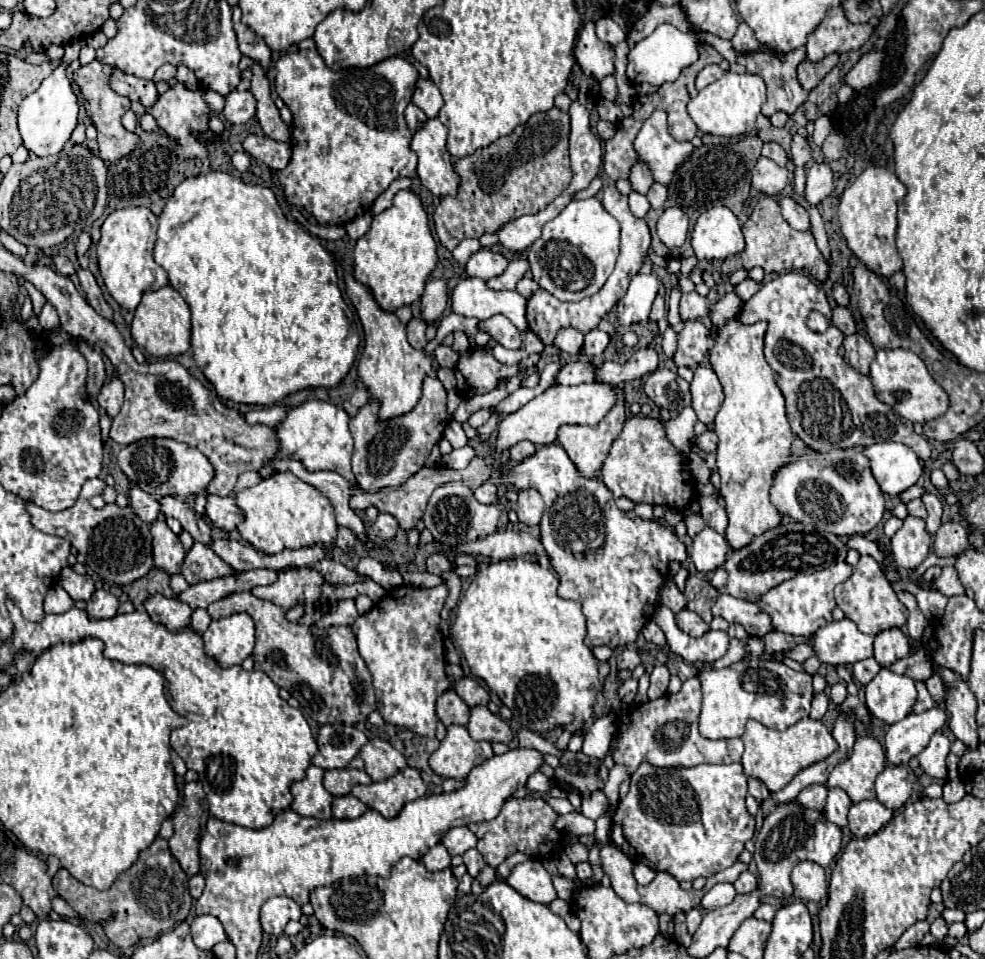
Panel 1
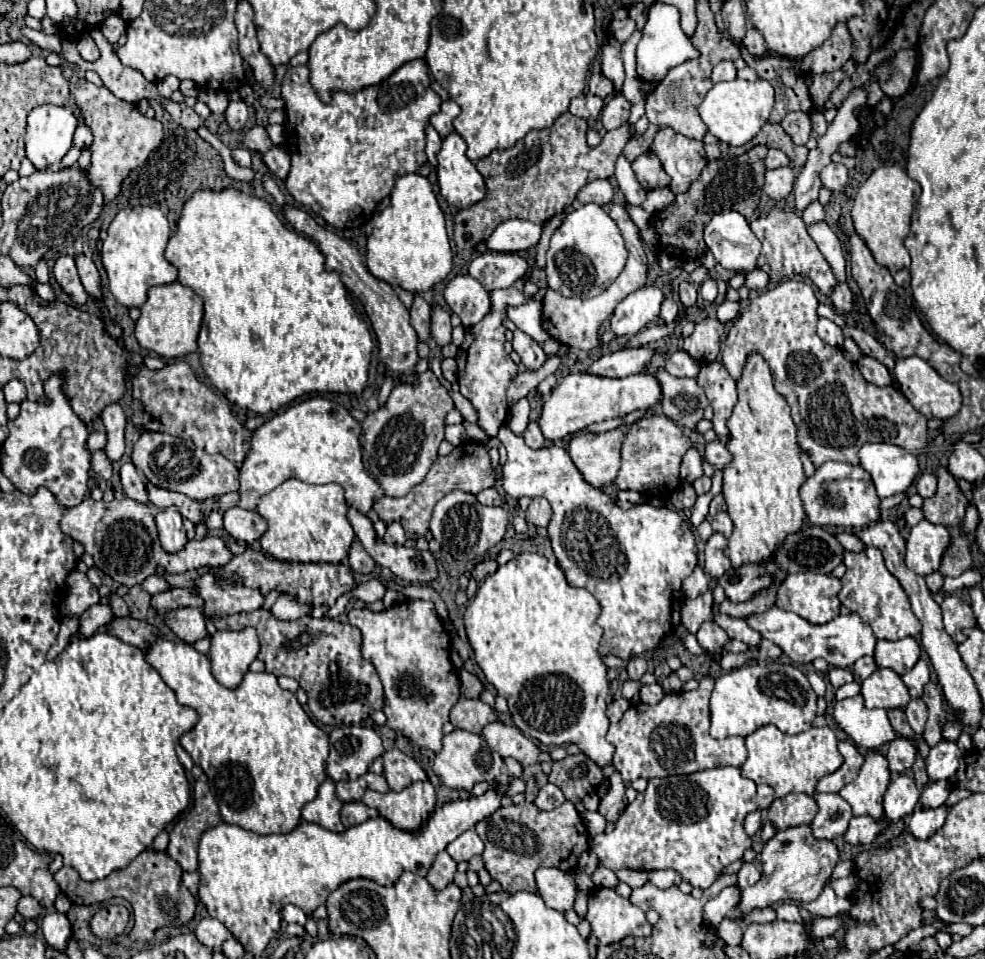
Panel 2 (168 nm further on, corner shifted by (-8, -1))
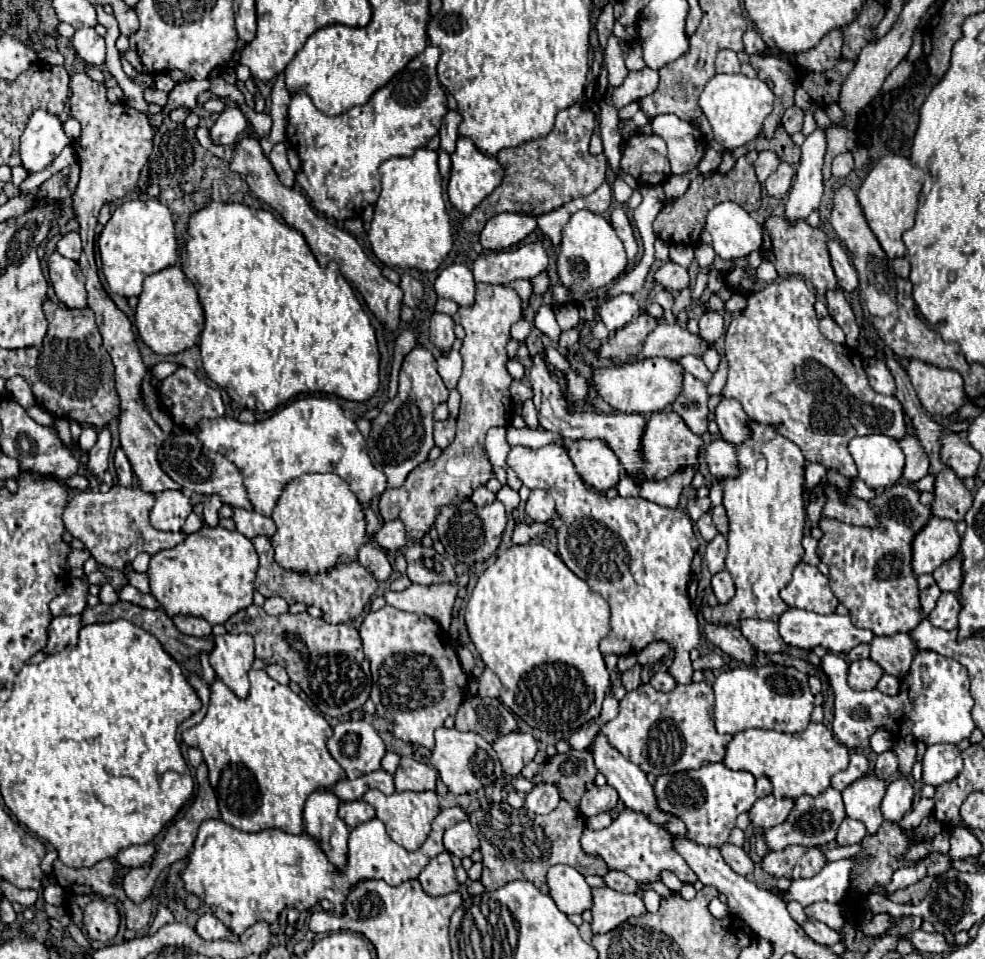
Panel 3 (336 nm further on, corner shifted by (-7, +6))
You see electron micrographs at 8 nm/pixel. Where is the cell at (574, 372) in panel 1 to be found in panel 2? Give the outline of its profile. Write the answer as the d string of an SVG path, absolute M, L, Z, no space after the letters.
M639 347L639 349L621 349L613 353L601 355L597 361L593 361L587 369L589 375L599 377L627 377L641 373L649 357L653 355L653 349Z

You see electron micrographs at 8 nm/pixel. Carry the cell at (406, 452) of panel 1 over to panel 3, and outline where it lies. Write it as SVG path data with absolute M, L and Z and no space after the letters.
M418 344L404 356L398 380L398 396L384 404L380 416L372 422L372 432L368 438L368 454L372 464L386 474L388 488L398 488L406 476L426 460L430 448L434 446L432 414L434 408L446 400L448 388L436 370L436 358L426 346Z

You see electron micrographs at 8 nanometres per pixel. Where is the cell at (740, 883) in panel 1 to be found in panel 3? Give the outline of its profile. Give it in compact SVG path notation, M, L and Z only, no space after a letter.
M722 844L720 852L722 852L722 858L726 860L726 864L728 864L734 872L738 872L740 876L752 874L754 862L748 858L748 854L746 854L742 848L738 848L738 846L734 846L734 844Z

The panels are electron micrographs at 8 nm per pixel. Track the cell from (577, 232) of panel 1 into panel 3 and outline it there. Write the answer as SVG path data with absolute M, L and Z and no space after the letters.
M580 210L570 218L562 234L562 248L558 254L558 274L562 284L570 292L578 296L594 294L606 288L608 284L612 284L624 272L626 264L628 260L626 260L624 244L616 236L608 220L604 220L598 214L592 214L590 210Z

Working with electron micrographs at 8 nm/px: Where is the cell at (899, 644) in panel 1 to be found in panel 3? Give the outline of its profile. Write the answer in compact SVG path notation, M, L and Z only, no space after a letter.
M902 632L894 636L876 636L870 642L870 660L874 660L884 674L892 674L898 680L908 672L914 654L916 644Z

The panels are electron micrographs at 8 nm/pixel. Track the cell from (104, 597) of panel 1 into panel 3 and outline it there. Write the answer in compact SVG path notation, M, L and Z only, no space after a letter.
M58 616L50 622L50 636L46 640L46 648L42 650L46 656L56 654L68 644L78 642L78 630L80 630L80 616Z

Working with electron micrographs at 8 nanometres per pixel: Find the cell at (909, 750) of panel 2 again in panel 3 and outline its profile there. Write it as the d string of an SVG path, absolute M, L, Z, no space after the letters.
M884 752L884 754L880 754L878 756L878 760L876 760L876 766L874 766L874 774L878 776L878 778L882 778L882 780L892 780L894 776L896 776L896 772L898 772L898 760L896 760L896 754L894 752Z

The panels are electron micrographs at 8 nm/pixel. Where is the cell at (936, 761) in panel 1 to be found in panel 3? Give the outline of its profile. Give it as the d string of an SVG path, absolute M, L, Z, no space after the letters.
M932 744L922 760L922 780L924 784L940 786L954 780L962 769L962 756L954 744Z

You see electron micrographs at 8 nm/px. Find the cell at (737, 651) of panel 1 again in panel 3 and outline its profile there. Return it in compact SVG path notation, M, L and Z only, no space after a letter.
M692 682L688 686L678 684L672 692L658 692L650 684L642 684L640 688L628 692L624 700L620 702L620 712L614 720L608 720L602 728L600 734L608 738L608 742L632 764L636 764L642 772L662 776L662 774L674 774L682 770L692 770L700 768L710 762L722 762L724 758L724 746L732 740L728 734L718 734L714 728L714 692L712 686L706 682Z

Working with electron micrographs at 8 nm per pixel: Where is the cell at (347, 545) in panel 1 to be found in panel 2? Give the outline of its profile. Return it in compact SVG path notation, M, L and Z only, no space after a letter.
M355 539L351 549L349 549L349 565L357 573L373 573L375 571L375 561L369 557L369 553L363 549L363 545Z

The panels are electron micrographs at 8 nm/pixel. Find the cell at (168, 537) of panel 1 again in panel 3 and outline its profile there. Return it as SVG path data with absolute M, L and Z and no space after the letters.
M166 490L156 494L156 504L150 512L150 522L158 530L178 532L190 512L190 498L182 490Z

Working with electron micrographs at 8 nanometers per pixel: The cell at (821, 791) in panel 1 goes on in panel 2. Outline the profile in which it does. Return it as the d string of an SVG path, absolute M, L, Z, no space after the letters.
M789 793L783 799L775 799L769 807L767 819L777 827L777 829L787 829L803 823L811 823L817 811L817 803L813 795L807 793Z

